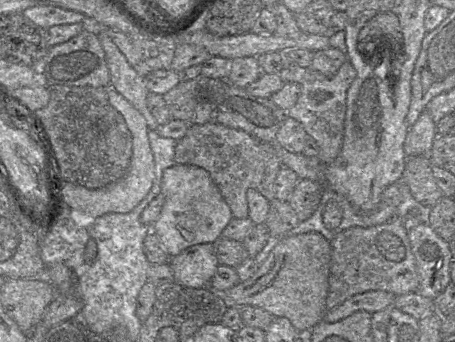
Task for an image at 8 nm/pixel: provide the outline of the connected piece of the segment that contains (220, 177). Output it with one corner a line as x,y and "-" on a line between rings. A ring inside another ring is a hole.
215,121
189,126
185,136
176,143
174,164
194,165
209,172
235,219
249,217
246,199
249,189
257,190
268,201
275,199
274,182
281,168
270,144

